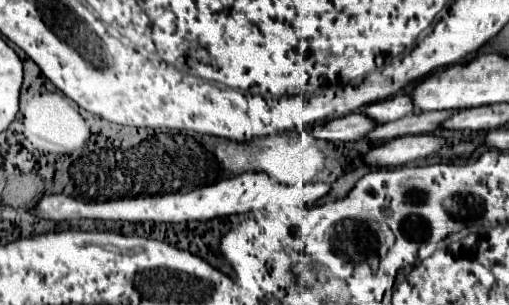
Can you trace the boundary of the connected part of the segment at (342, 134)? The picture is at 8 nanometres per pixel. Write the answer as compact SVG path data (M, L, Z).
M350 113L338 119L332 119L328 123L318 123L310 129L310 135L314 139L324 139L324 141L358 141L362 139L374 125L368 117L362 113Z

